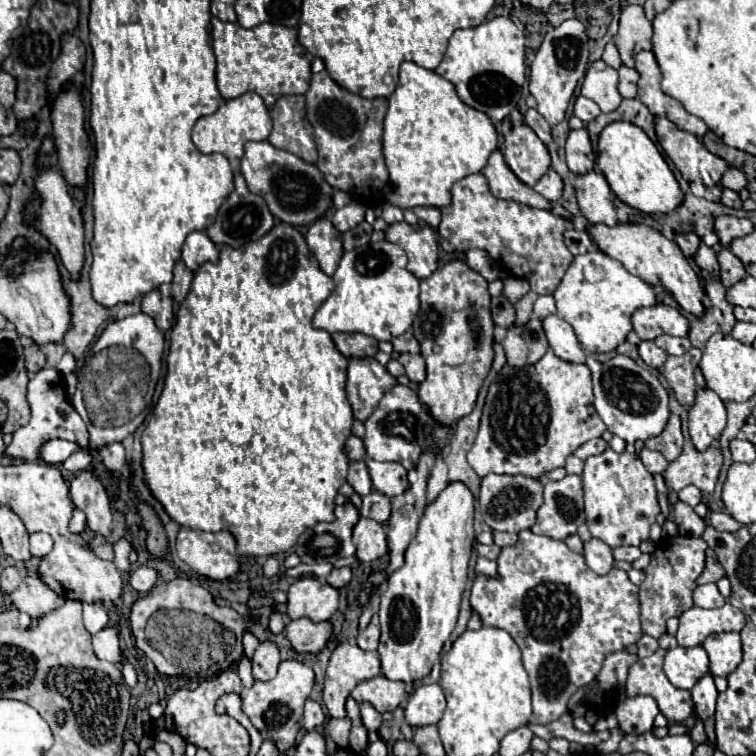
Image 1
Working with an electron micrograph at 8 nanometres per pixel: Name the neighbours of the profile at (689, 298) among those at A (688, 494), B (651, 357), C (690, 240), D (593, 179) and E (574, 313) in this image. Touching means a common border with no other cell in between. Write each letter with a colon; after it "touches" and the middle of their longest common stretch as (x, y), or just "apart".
A: apart
B: apart
C: touches (680, 250)
D: touches (604, 223)
E: touches (623, 266)

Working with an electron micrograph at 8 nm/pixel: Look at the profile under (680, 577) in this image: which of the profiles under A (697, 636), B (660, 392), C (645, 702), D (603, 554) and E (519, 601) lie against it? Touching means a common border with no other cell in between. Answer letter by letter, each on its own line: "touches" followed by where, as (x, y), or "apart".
A: touches (687, 609)
B: apart
C: apart
D: apart
E: touches (640, 610)

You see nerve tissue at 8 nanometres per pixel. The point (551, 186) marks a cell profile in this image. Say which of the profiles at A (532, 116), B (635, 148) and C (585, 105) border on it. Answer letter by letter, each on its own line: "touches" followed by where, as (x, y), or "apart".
A: apart
B: apart
C: apart

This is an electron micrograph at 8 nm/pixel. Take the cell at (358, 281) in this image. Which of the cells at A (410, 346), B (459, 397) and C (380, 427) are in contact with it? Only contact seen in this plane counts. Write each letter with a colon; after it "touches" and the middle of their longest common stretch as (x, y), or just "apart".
A: touches (401, 334)
B: touches (419, 303)
C: apart

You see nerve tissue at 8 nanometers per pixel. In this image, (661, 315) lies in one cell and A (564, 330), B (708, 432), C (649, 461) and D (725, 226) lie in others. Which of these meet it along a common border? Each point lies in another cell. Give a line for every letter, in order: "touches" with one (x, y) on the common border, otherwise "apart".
A: apart
B: apart
C: apart
D: apart

